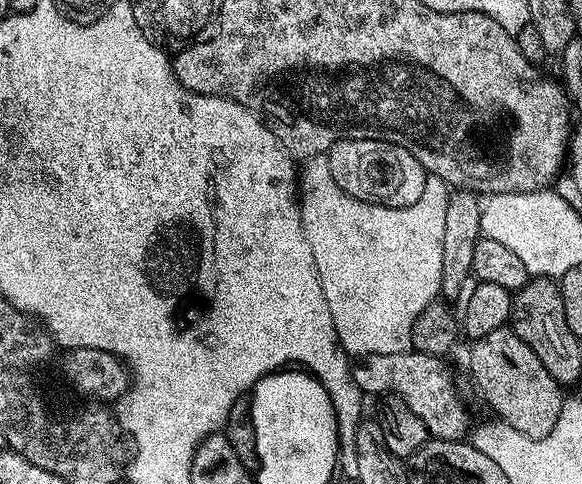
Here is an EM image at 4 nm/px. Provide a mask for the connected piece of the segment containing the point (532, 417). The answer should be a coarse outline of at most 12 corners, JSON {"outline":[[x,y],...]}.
{"outline":[[509,326],[472,341],[469,368],[494,413],[549,434],[563,388]]}

